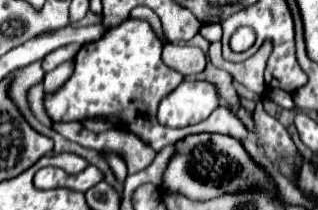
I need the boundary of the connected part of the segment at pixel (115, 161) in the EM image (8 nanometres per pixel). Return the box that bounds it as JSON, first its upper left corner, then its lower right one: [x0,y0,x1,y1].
[102,153,126,183]

